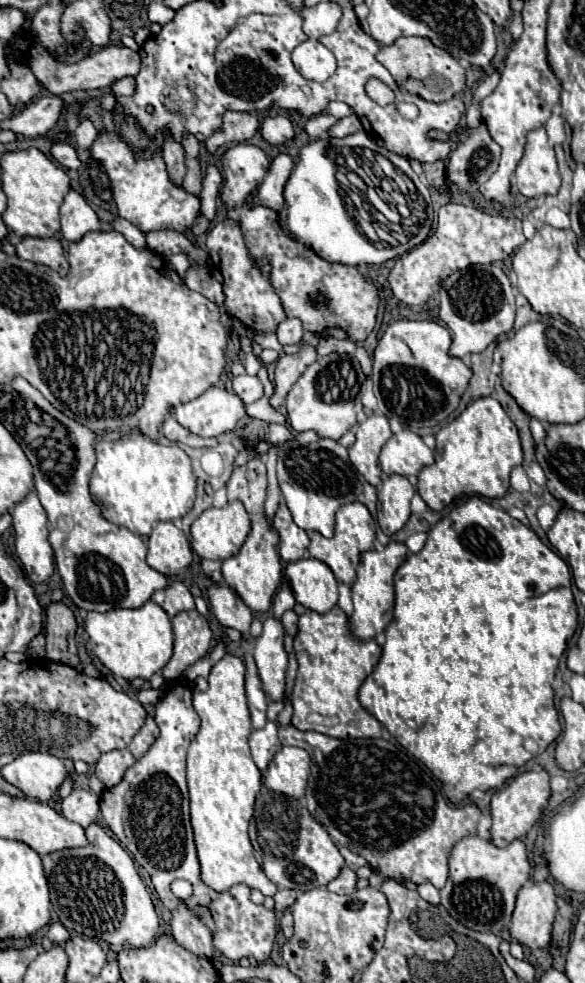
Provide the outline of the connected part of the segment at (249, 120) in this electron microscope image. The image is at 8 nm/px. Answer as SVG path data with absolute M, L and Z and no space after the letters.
M226 111L224 127L218 133L214 133L210 139L206 139L204 151L208 155L212 155L224 143L230 143L230 141L244 143L246 139L250 139L258 131L258 127L260 127L260 123L258 123L258 119L254 115Z

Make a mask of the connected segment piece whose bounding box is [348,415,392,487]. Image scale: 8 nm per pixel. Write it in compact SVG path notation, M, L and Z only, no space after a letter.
M372 415L358 425L356 443L348 449L352 465L374 487L378 487L382 481L382 469L378 465L378 455L390 437L392 437L392 431L390 431L388 419L384 415Z

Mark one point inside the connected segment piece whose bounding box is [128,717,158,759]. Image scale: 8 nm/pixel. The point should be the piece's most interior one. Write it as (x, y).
(145, 737)

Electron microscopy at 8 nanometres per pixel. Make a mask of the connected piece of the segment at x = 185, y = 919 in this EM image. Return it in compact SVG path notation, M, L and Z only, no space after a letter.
M180 901L180 907L172 911L170 927L172 927L172 935L184 949L206 959L214 955L210 929L202 923L202 919L198 919L198 913L186 907L184 901Z

